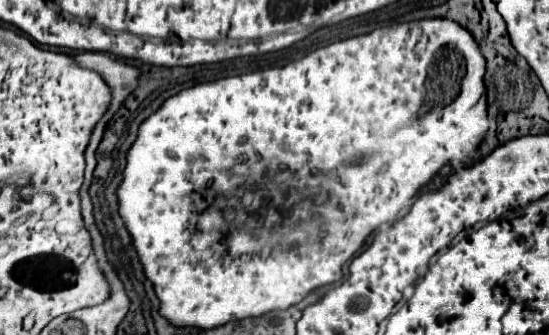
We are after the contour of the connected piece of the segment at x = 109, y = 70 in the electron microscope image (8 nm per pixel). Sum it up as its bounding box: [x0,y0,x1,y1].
[70,52,138,104]

